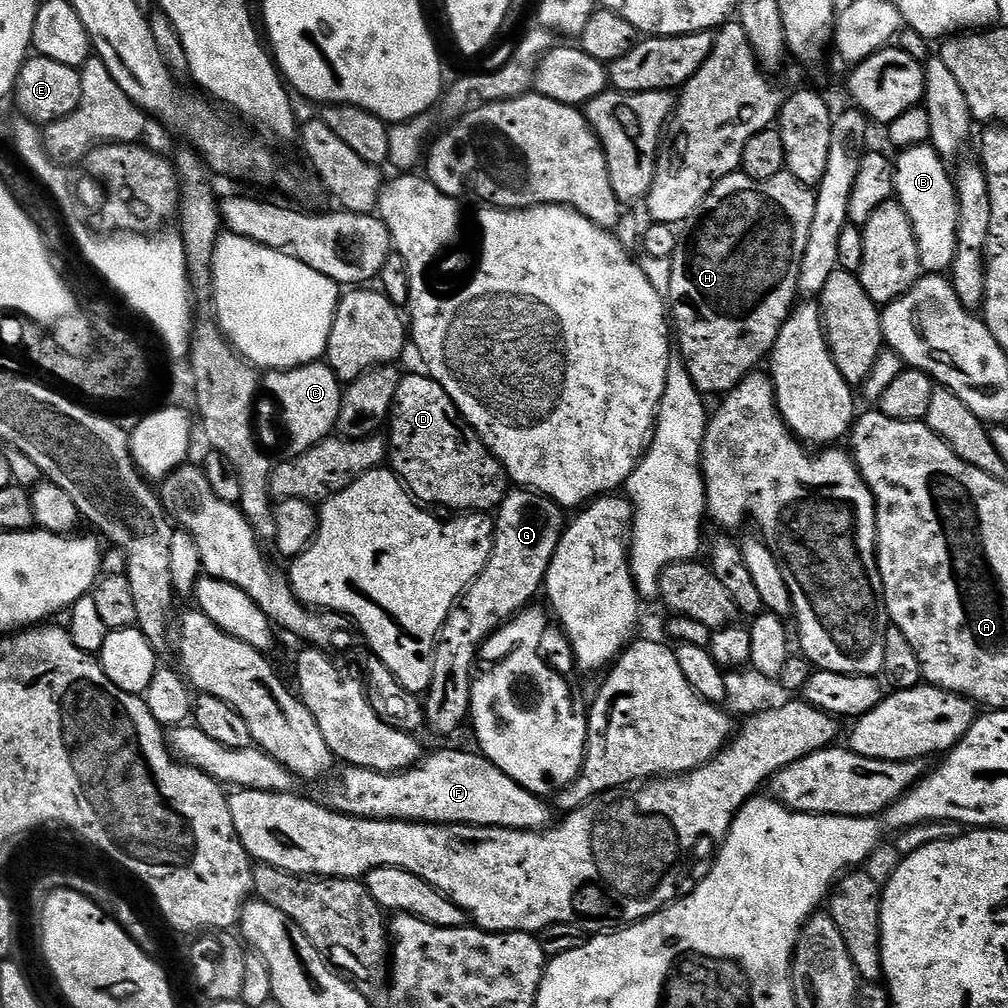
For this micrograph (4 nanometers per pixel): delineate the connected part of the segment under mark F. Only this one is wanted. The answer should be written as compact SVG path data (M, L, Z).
M444 748L429 756L427 753L417 764L402 772L375 772L351 766L343 770L345 772L329 786L326 799L327 807L343 816L360 816L364 820L411 820L418 824L473 824L475 828L513 828L523 832L538 832L553 823L553 809L547 799L518 786L514 778L502 774L494 762L476 750L463 752L460 748Z

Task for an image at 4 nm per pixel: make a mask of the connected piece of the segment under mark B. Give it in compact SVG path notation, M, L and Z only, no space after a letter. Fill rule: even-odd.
M928 144L905 148L897 156L900 157L894 160L894 196L914 226L921 269L928 274L947 273L958 250L958 202L949 165Z

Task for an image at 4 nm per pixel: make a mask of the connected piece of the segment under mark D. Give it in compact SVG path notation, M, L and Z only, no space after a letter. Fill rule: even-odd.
M427 374L401 375L398 394L394 394L392 413L388 415L386 439L386 460L391 471L399 476L405 488L421 505L441 504L444 508L453 508L453 513L456 514L488 514L499 508L510 491L508 473L500 465L500 459L481 442L480 436L464 421L450 394L446 394L441 384Z

